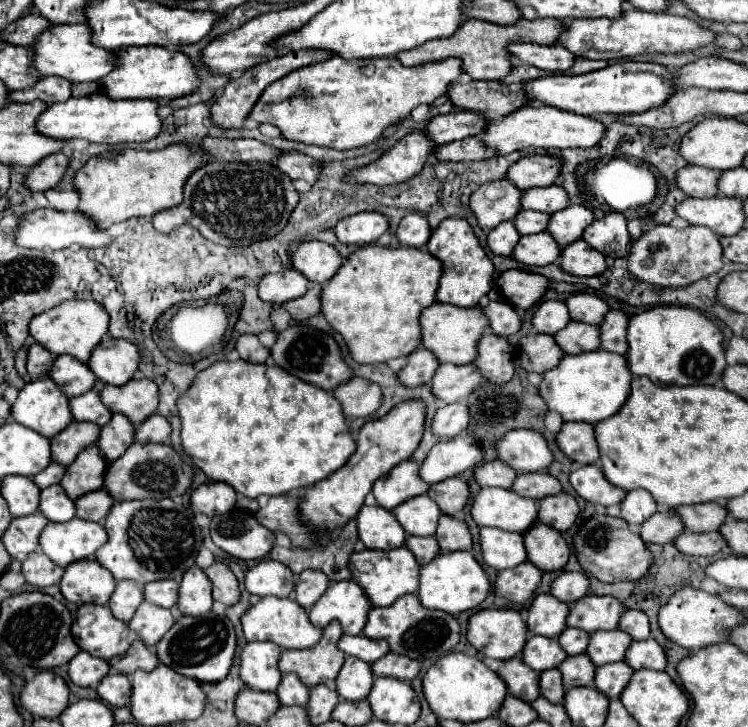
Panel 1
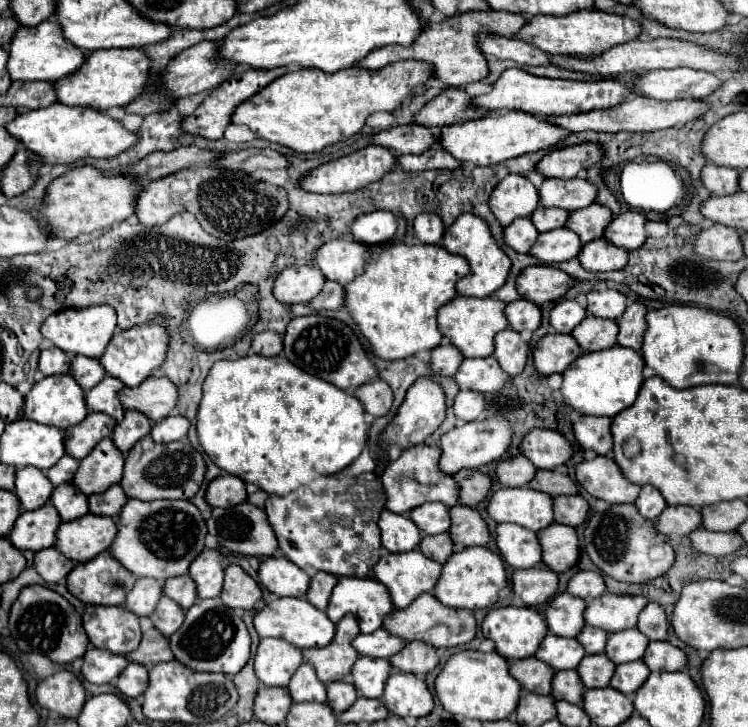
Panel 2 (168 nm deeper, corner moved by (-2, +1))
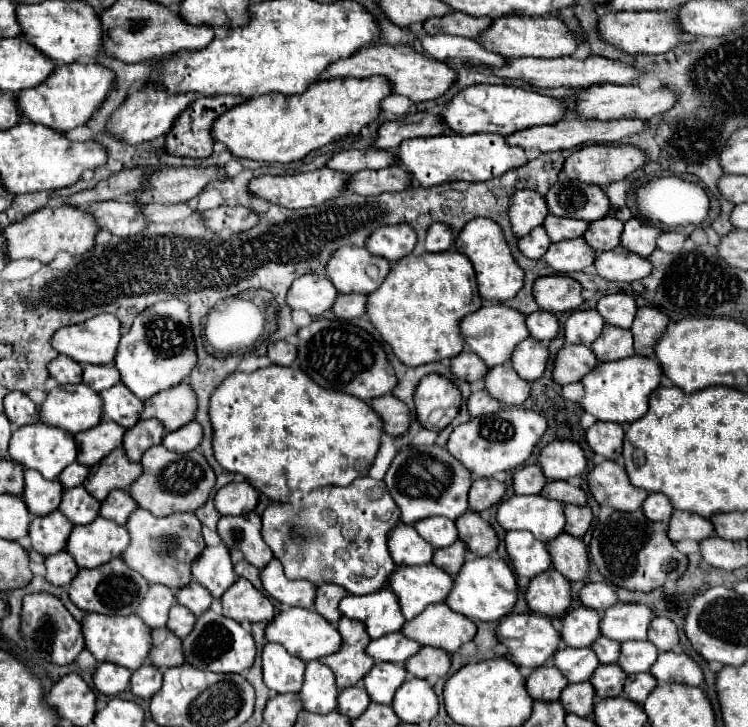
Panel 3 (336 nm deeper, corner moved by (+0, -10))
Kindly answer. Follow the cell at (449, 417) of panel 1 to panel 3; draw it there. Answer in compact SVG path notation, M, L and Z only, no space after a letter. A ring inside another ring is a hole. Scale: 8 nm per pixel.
M485 389L473 391L469 401L467 401L467 409L471 413L471 417L479 417L479 415L487 415L487 413L495 413L501 407L501 403L491 397Z

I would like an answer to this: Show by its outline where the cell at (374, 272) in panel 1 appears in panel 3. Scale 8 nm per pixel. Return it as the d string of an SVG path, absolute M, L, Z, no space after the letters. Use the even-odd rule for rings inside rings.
M443 251L443 253L423 253L423 255L407 255L395 267L391 267L391 275L379 285L379 291L373 291L367 303L367 313L375 329L381 337L395 349L393 353L409 367L419 367L425 363L453 359L457 357L465 341L461 337L459 323L465 315L477 311L483 305L483 299L477 293L475 271L467 255L459 251Z

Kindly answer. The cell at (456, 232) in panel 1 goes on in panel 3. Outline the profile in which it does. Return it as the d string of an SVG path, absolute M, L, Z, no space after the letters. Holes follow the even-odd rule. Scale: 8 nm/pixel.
M479 217L479 219L473 219L471 223L467 223L467 227L463 227L463 231L459 233L459 237L457 237L453 247L459 253L463 253L463 255L467 255L471 259L473 269L477 273L479 295L485 301L501 301L503 303L503 301L513 299L521 291L525 273L517 265L515 257L511 255L511 247L505 241L505 235L503 235L499 223L495 223L493 219Z

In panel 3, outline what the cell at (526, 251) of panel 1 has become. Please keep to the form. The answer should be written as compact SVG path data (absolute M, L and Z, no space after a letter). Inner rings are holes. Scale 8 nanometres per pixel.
M569 239L551 243L549 251L545 253L545 261L557 271L557 273L573 273L583 271L593 265L597 251L587 245L585 239Z

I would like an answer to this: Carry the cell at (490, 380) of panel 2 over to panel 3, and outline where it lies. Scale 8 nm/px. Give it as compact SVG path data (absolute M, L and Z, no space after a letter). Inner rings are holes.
M511 365L489 369L485 377L485 387L487 391L491 391L491 395L495 395L495 399L505 405L521 405L531 393L529 381L521 379Z

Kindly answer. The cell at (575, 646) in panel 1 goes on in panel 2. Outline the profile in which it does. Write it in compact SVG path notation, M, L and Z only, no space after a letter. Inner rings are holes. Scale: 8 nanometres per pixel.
M585 626L577 636L577 642L585 648L587 654L601 654L605 648L605 640L607 640L607 634L593 626Z

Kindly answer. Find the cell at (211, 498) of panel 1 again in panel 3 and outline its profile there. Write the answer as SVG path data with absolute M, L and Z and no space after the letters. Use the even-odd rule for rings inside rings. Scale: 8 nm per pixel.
M233 481L217 491L215 507L221 515L243 515L257 507L259 493L247 481Z

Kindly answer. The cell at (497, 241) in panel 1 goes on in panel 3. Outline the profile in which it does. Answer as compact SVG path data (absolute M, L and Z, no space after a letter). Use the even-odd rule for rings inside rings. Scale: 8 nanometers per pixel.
M535 227L529 235L519 239L519 249L529 259L541 259L549 249L549 245L551 245L551 239L543 227Z

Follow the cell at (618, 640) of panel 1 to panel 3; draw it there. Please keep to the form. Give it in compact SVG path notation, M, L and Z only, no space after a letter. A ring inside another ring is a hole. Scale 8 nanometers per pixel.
M631 641L631 643L623 643L621 647L623 647L623 655L619 655L619 665L629 675L649 671L659 657L659 651L651 641Z

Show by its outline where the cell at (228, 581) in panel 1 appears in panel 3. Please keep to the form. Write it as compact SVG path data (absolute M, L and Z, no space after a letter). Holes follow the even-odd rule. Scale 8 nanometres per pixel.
M239 577L225 591L225 595L221 597L221 605L223 605L223 615L227 615L229 619L235 619L239 623L243 623L243 621L269 623L275 617L273 603L243 577Z

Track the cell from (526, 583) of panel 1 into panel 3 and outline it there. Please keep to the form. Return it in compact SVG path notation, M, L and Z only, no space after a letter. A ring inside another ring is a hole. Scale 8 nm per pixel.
M549 569L531 579L525 601L531 611L547 617L563 617L571 605L571 583L557 569Z

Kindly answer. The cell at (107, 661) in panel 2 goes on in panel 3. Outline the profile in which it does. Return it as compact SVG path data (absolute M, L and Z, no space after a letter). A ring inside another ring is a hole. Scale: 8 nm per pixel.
M99 663L93 675L95 687L105 695L117 695L129 689L129 681L131 681L131 671L115 663Z

